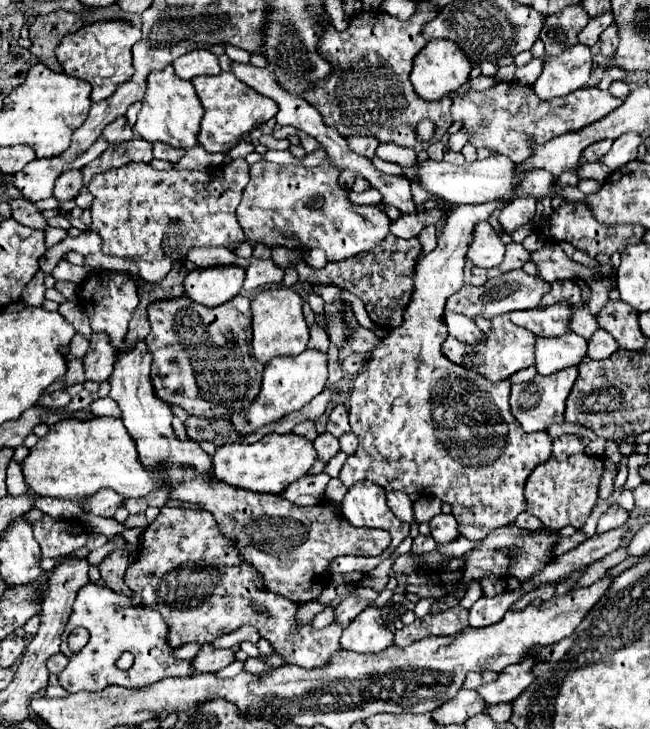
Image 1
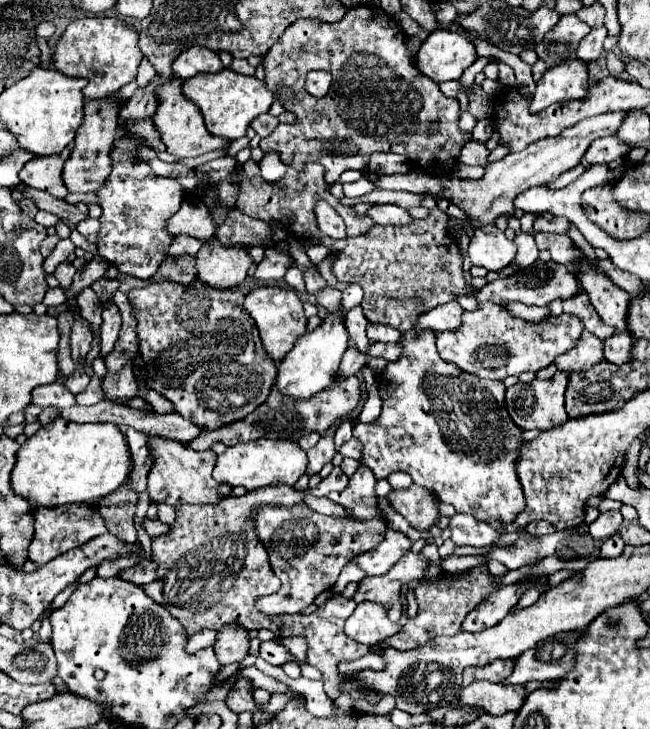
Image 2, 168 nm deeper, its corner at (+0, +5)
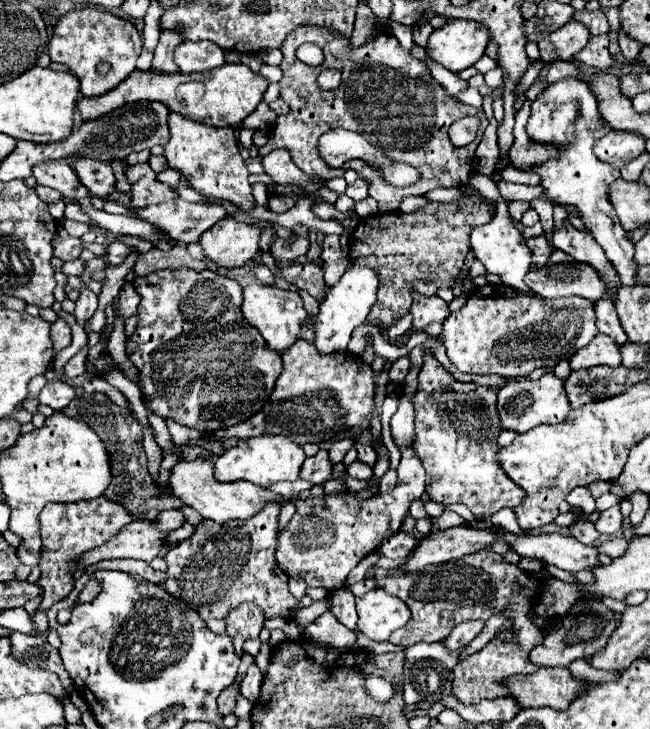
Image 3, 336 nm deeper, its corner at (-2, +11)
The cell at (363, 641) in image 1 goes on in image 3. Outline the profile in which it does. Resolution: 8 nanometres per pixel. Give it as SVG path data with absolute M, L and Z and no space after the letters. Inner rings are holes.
M372 589L356 599L358 629L372 641L388 641L392 631L404 627L410 619L408 605L382 589Z

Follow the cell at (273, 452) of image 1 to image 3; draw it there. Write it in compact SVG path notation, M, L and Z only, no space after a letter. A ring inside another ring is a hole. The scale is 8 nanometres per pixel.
M264 435L264 437L252 437L240 441L236 447L226 449L214 463L214 477L222 483L230 481L250 481L260 487L270 487L276 481L296 481L300 467L304 463L306 455L300 445L290 441L288 437L280 435Z

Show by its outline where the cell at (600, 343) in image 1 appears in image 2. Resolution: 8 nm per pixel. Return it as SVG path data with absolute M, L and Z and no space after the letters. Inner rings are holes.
M626 331L614 333L610 335L610 339L604 339L604 357L614 365L622 365L624 361L630 359L630 347L632 337Z

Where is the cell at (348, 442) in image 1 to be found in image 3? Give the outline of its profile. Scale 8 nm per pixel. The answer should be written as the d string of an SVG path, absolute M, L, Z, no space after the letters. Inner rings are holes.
M356 443L356 449L358 449L358 459L370 467L376 465L376 451L370 447L370 445L362 445L362 443Z

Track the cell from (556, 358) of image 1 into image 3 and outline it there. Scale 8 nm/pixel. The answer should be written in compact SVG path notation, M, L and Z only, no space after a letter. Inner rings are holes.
M596 335L596 339L580 349L572 359L570 359L572 369L590 369L596 365L608 365L608 367L620 367L622 357L620 357L620 347L608 337L608 335Z

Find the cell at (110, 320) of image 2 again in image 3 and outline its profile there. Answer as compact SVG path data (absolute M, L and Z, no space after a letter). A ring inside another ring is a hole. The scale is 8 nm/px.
M124 281L122 289L120 289L120 295L118 295L118 303L120 303L120 313L122 313L124 319L136 315L136 307L140 303L140 295L136 293L134 283Z

